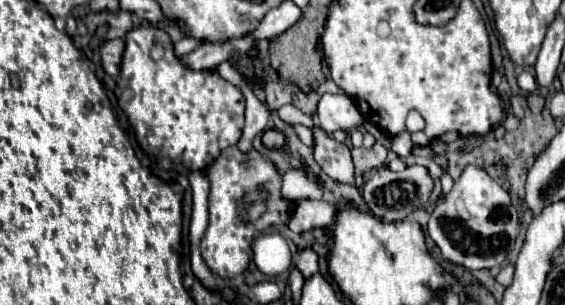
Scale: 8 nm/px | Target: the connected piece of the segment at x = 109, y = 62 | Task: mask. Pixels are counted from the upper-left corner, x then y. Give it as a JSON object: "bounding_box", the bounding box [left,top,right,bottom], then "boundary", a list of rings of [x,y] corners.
{"bounding_box":[101,39,125,79],"boundary":[[[115,39],[115,41],[107,41],[107,45],[103,45],[103,49],[101,49],[103,69],[105,69],[113,79],[119,77],[123,47],[125,47],[125,41],[123,41],[123,39]]]}

